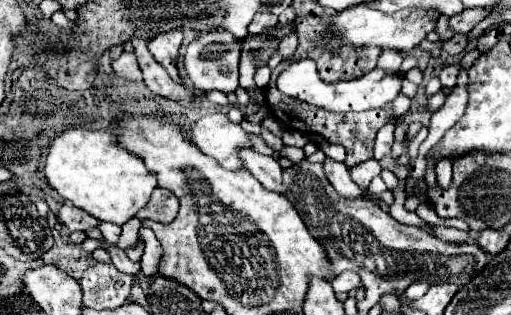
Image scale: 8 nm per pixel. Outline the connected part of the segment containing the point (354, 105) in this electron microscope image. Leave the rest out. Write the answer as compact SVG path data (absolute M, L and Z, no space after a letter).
M299 60L299 62L291 62L277 78L277 88L287 94L287 86L291 86L291 96L309 102L313 106L319 106L323 110L331 110L331 112L361 112L361 110L371 110L371 108L383 108L385 104L393 102L399 92L401 92L401 78L405 74L403 72L387 72L381 68L375 68L373 72L357 78L357 80L341 80L341 82L333 82L327 84L321 80L317 66L313 60Z

